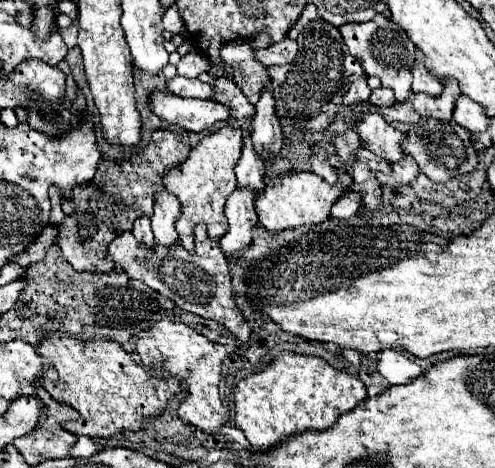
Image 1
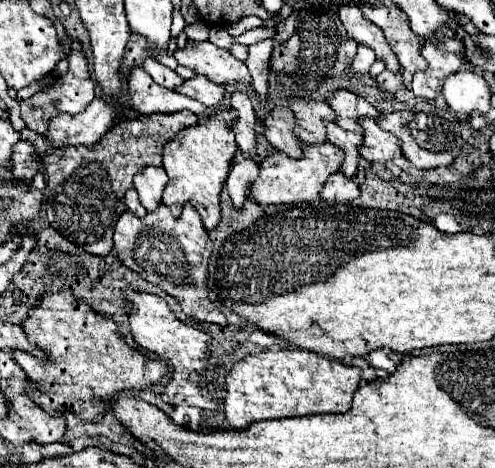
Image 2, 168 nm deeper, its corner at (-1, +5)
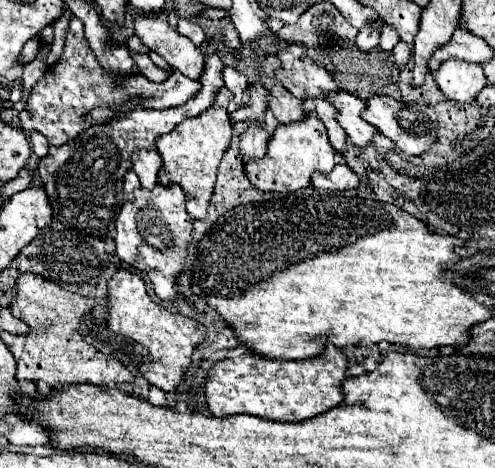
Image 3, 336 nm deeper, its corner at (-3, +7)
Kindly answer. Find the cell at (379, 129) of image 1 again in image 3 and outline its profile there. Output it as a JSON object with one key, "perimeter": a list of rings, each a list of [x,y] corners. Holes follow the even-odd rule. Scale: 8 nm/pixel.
{"perimeter":[[[288,46],[278,52],[278,58],[284,66],[284,70],[278,72],[278,80],[296,98],[322,98],[330,102],[330,92],[340,90],[332,76],[306,56],[304,46]]]}

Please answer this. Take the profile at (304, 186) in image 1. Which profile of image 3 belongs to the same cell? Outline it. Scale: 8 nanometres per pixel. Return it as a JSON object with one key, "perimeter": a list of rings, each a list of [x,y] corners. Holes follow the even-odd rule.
{"perimeter":[[[306,114],[306,120],[302,122],[280,124],[268,140],[266,156],[262,160],[246,162],[244,172],[252,186],[262,192],[298,192],[310,186],[314,172],[332,172],[334,154],[324,124],[314,114]]]}

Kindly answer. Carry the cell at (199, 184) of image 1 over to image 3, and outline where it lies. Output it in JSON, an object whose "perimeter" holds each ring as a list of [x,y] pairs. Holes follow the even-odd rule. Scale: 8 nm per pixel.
{"perimeter":[[[222,88],[216,94],[216,100],[208,112],[202,112],[202,116],[184,120],[180,122],[170,134],[164,134],[156,140],[158,152],[162,156],[164,166],[160,168],[160,184],[170,186],[170,184],[180,184],[192,198],[186,204],[186,210],[192,218],[196,220],[206,220],[208,216],[208,204],[214,192],[214,182],[216,182],[216,172],[220,166],[222,156],[228,150],[228,144],[232,140],[232,122],[226,114],[226,108],[232,100],[232,92],[228,88]]]}

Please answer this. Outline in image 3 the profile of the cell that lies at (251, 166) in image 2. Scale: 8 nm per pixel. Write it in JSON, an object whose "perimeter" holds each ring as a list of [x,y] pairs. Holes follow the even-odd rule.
{"perimeter":[[[250,126],[242,140],[240,140],[240,156],[244,162],[248,160],[260,160],[266,154],[266,142],[268,142],[268,132],[258,126]]]}

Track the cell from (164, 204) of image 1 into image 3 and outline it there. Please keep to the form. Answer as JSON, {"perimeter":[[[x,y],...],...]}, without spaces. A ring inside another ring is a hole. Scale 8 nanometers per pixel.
{"perimeter":[[[140,150],[132,154],[134,172],[140,178],[144,190],[152,190],[158,184],[158,172],[162,168],[162,158],[154,150]]]}

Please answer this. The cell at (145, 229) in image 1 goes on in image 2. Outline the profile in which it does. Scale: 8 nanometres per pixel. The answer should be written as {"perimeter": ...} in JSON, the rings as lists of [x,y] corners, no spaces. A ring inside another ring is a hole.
{"perimeter":[[[130,188],[130,190],[126,192],[126,206],[128,206],[134,214],[138,214],[140,218],[146,214],[146,208],[140,204],[138,194],[136,194],[136,190],[134,190],[134,188]]]}

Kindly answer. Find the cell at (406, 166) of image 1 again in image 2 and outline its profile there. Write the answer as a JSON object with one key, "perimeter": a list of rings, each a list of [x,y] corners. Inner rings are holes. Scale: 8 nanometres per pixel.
{"perimeter":[[[362,118],[360,122],[364,130],[364,138],[360,144],[360,156],[366,158],[368,162],[388,162],[396,156],[402,156],[402,150],[398,146],[398,138],[394,134],[382,130],[374,118]]]}

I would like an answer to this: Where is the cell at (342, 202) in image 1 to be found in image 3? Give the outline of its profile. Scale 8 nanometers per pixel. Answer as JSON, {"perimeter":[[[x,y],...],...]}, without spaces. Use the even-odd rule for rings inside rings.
{"perimeter":[[[336,164],[328,174],[312,176],[312,186],[318,190],[352,190],[360,186],[360,180],[346,164]]]}

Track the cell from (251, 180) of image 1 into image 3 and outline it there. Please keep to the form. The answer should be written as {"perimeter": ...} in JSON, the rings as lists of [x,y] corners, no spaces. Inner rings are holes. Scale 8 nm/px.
{"perimeter":[[[232,66],[224,68],[224,84],[234,94],[234,102],[228,106],[228,112],[234,112],[234,110],[238,110],[238,108],[242,108],[242,106],[246,106],[250,102],[246,78],[238,70],[234,70]]]}

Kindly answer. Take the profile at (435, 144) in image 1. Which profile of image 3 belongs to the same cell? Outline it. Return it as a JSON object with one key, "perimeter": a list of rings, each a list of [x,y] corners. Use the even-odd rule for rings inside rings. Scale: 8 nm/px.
{"perimeter":[[[376,96],[366,102],[364,120],[368,124],[376,126],[386,138],[390,138],[408,156],[420,156],[420,154],[428,152],[432,148],[432,144],[436,144],[438,120],[436,120],[436,112],[430,106],[416,104],[416,102],[406,104],[402,100],[390,98],[390,96]]]}

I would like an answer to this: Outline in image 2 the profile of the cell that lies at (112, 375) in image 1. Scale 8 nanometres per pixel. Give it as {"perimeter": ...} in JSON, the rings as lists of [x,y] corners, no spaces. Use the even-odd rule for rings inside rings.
{"perimeter":[[[46,292],[22,322],[28,340],[44,350],[46,360],[14,350],[14,362],[26,372],[30,382],[38,384],[30,398],[50,414],[76,412],[88,422],[98,422],[106,414],[106,404],[120,390],[146,388],[156,384],[166,374],[162,360],[152,360],[130,348],[118,334],[116,324],[70,292]]]}

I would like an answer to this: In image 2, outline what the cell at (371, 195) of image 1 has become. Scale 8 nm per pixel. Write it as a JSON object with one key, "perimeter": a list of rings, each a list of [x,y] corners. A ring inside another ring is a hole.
{"perimeter":[[[326,122],[326,136],[332,144],[344,150],[344,162],[342,162],[342,172],[348,178],[354,178],[356,174],[356,162],[358,162],[358,146],[362,142],[362,134],[358,132],[348,132],[336,126],[334,122]]]}

